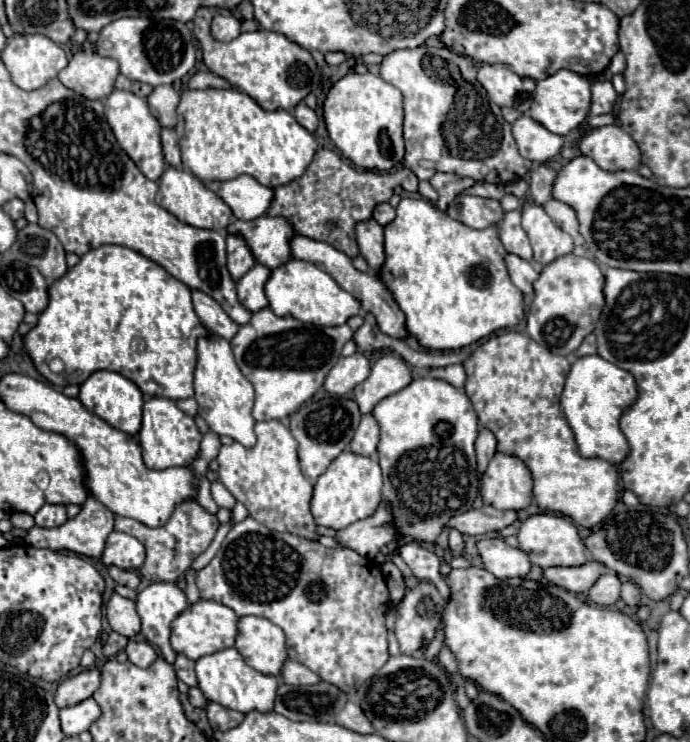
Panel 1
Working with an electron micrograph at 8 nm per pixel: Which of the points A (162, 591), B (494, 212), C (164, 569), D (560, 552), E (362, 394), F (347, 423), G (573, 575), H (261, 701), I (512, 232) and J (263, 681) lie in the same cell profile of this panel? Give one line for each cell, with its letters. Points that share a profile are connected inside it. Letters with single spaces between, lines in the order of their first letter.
A
B
C
D
E
F
G
H J
I

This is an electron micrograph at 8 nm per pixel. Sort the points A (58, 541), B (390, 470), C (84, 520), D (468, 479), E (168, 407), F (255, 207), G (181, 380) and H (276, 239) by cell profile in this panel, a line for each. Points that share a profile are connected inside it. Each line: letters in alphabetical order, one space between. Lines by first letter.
A C
B D
E
F
G
H

